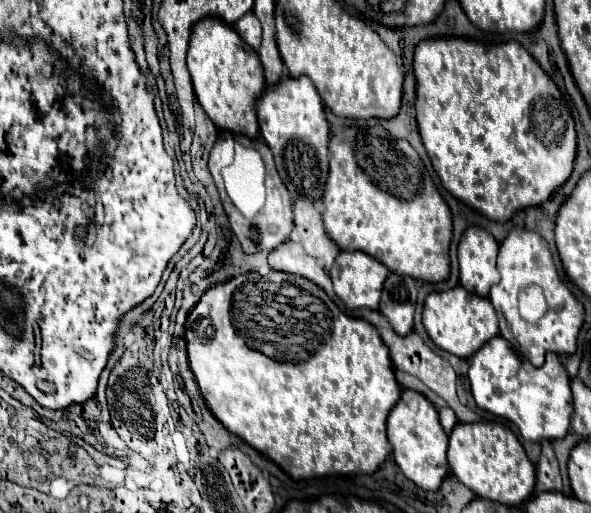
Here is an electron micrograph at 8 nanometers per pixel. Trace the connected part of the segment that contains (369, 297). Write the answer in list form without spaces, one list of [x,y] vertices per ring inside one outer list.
[[[342,251],[330,269],[336,295],[348,309],[376,309],[388,269],[362,251]]]

